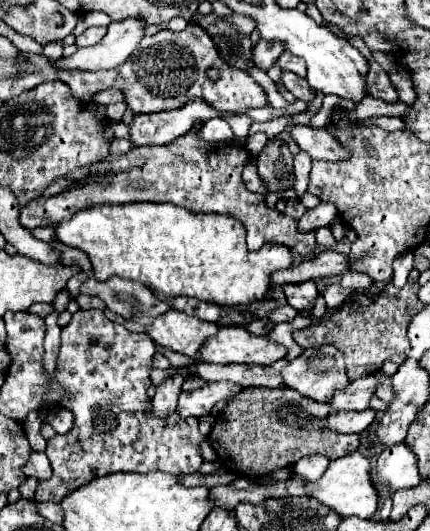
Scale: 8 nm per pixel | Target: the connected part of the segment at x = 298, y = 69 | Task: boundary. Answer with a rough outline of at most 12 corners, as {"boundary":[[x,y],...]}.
{"boundary":[[288,50],[278,64],[282,70],[306,76],[306,62]]}

